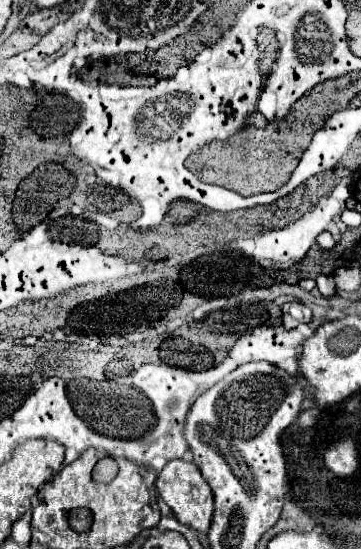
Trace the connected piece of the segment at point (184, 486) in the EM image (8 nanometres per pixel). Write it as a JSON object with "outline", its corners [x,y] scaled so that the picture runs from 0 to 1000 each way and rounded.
{"outline":[[[474,836],[452,851],[452,858],[435,865],[429,883],[435,883],[435,894],[452,905],[452,913],[479,927],[485,942],[507,956],[524,956],[557,971],[573,971],[584,938],[590,938],[590,898],[540,843],[512,843],[507,836]]]}

